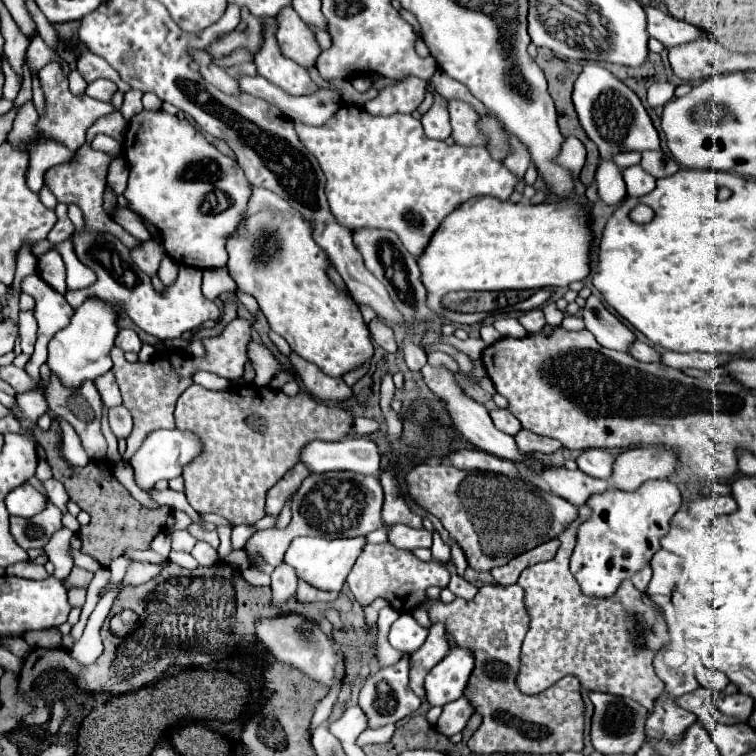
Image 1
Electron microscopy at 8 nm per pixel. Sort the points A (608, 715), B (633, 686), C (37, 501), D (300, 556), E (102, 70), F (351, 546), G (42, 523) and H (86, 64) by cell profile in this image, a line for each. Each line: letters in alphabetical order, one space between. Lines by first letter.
A
B
C
D F
E H
G

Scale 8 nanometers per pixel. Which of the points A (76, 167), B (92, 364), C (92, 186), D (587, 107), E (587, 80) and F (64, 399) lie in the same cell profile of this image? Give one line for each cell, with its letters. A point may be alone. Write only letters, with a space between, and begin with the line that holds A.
A C
B
D E
F

